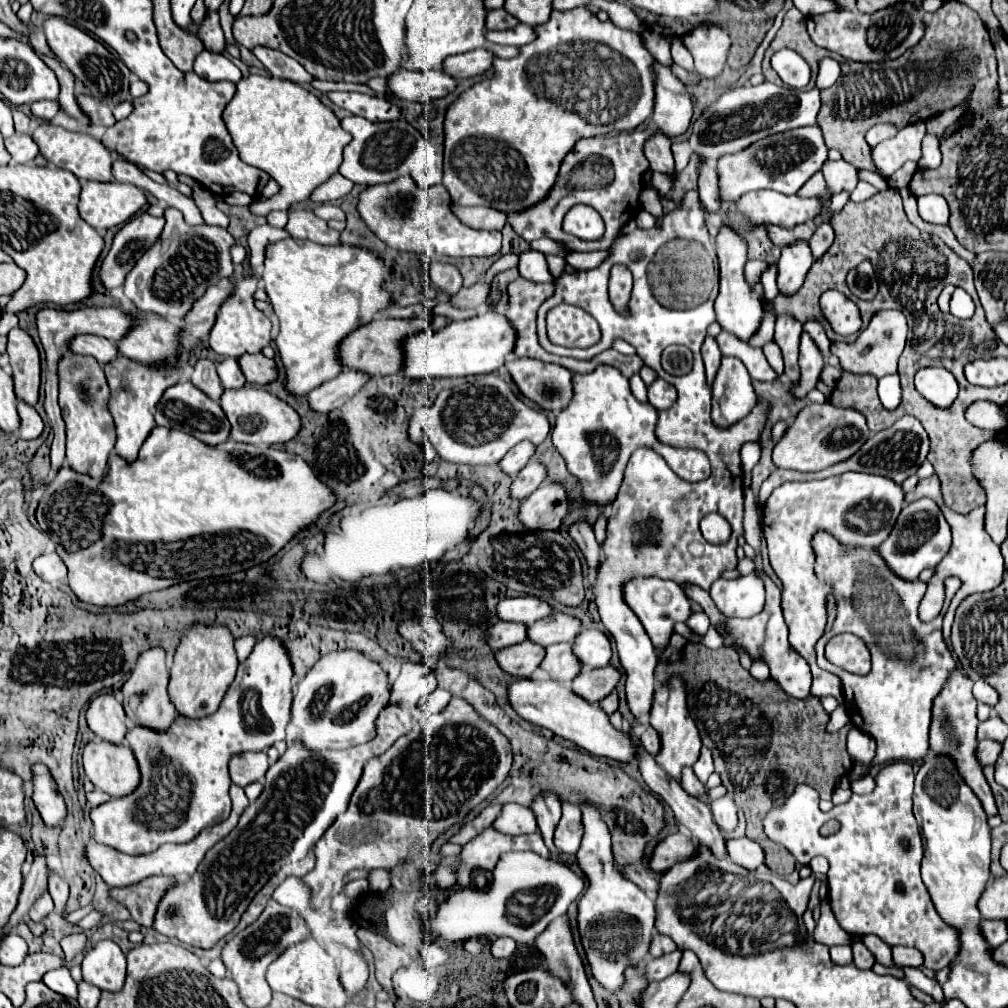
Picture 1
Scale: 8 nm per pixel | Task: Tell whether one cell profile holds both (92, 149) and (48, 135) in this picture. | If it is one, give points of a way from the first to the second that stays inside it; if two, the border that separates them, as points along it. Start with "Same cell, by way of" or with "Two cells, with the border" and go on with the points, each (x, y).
Same cell, by way of (88, 140), (78, 144), (46, 143)

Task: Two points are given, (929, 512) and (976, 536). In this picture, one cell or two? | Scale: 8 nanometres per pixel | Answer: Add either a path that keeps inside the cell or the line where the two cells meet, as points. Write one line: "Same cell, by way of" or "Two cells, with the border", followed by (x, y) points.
Two cells, with the border (905, 504), (916, 502), (921, 498), (930, 498), (935, 501), (935, 504), (939, 505), (952, 530), (952, 546), (949, 552), (947, 552)

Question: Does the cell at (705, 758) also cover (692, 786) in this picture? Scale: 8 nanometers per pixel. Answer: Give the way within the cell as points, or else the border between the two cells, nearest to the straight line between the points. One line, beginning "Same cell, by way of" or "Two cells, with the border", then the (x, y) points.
Two cells, with the border (692, 767), (695, 776), (697, 776), (697, 778), (704, 785), (706, 785)

